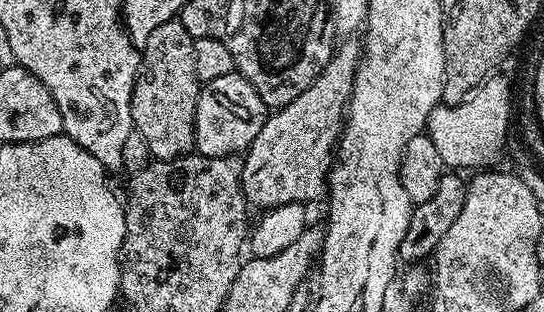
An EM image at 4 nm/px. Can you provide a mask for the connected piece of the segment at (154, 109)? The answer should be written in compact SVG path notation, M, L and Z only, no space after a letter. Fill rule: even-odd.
M172 20L157 27L141 47L139 71L131 97L131 125L134 133L145 136L152 159L160 162L181 158L195 150L195 113L201 84L197 80L197 72L193 72L194 43L191 33L180 22Z

